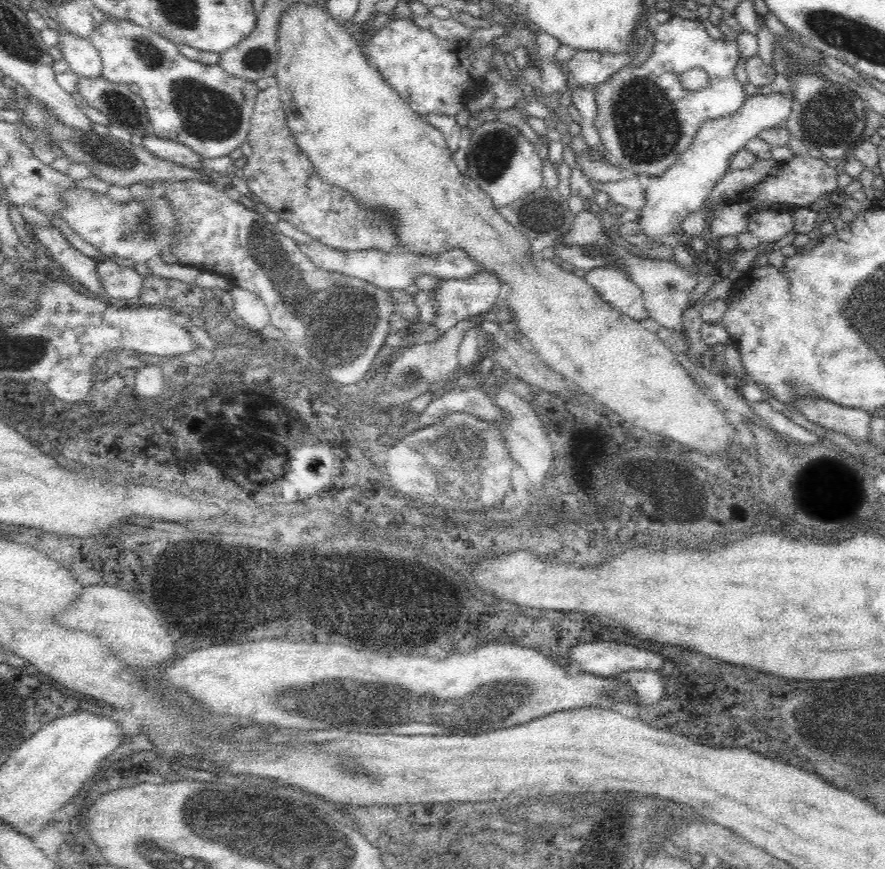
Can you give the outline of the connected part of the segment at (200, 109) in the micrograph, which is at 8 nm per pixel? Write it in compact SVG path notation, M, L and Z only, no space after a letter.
M107 18L93 32L89 42L100 53L101 77L116 84L136 85L148 113L152 134L186 145L203 158L228 156L247 141L251 116L259 88L254 81L230 76L220 65L205 65L184 56L170 40L127 20Z

